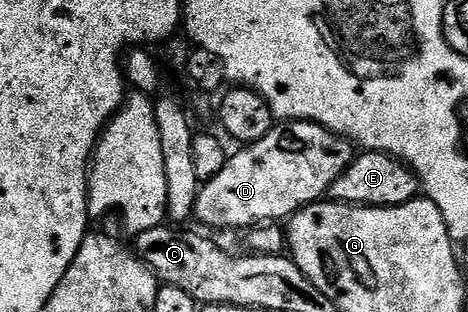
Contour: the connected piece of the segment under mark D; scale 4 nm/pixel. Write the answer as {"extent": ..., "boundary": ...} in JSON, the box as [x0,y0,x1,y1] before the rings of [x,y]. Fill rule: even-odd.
{"extent":[194,120,354,230],"boundary":[[[291,120],[281,121],[272,130],[267,132],[266,136],[262,137],[262,139],[248,145],[241,145],[238,150],[240,151],[237,154],[235,151],[229,157],[226,168],[222,168],[222,172],[218,172],[218,176],[214,176],[200,187],[200,195],[196,198],[196,213],[194,218],[195,221],[200,221],[204,226],[213,226],[216,230],[224,230],[229,226],[232,230],[240,230],[243,226],[255,228],[261,224],[271,223],[273,220],[280,220],[276,218],[284,218],[283,220],[291,219],[292,215],[297,214],[303,206],[309,206],[311,202],[321,201],[331,191],[334,180],[338,180],[338,176],[342,176],[342,172],[346,172],[346,168],[351,164],[354,157],[353,143],[343,138],[340,134],[335,134],[333,130],[328,130],[316,122],[294,122]]]}

